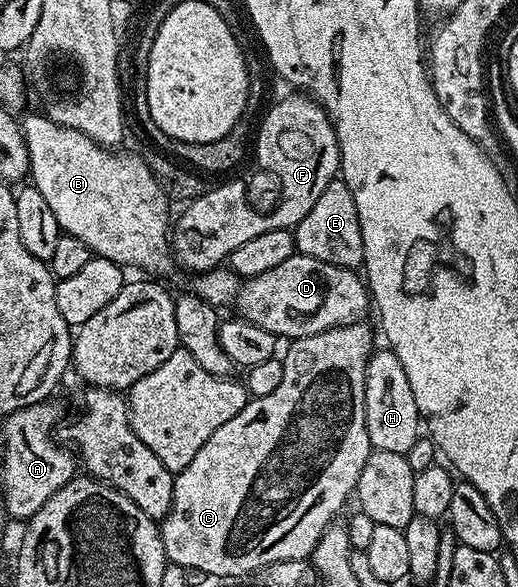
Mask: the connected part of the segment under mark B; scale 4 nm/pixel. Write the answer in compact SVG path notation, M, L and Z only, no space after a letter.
M42 112L28 114L24 119L21 117L18 122L18 129L24 139L24 149L28 151L28 168L30 171L31 185L35 186L38 192L42 192L42 197L46 199L46 204L50 204L50 208L54 212L54 220L58 220L58 224L63 233L82 240L82 244L86 244L86 248L90 248L95 257L117 262L122 268L137 266L138 269L145 270L148 273L145 275L148 276L172 274L175 270L178 270L178 263L174 257L174 251L170 241L170 218L168 222L170 199L165 196L163 188L158 184L158 180L153 176L151 168L148 167L148 163L143 157L135 158L132 154L116 154L120 152L107 146L99 146L94 140L90 140L90 136L86 136L74 128L66 128L65 126L54 124Z

